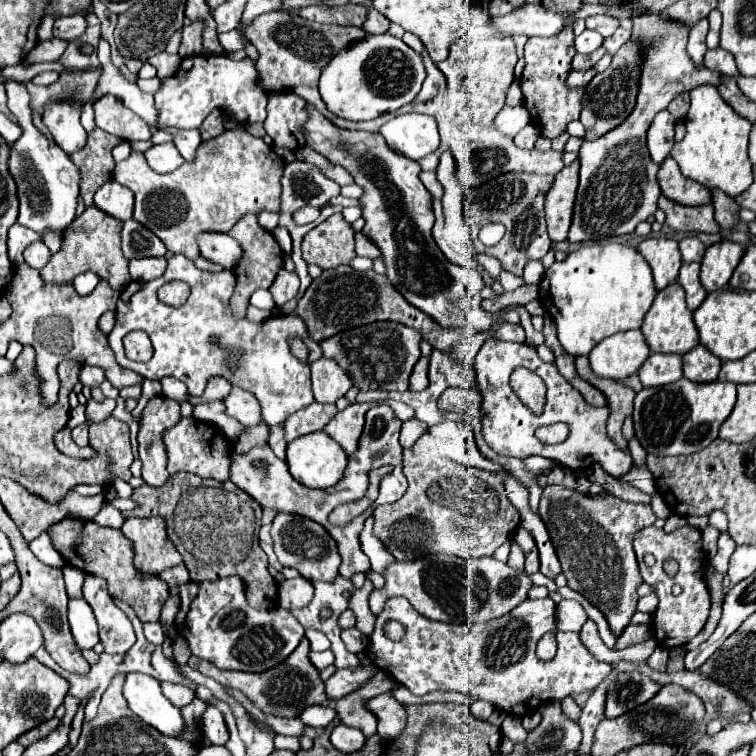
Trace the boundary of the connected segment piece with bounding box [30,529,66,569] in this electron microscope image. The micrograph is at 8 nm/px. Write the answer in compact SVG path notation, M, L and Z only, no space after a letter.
M46 529L44 533L40 533L40 535L30 543L30 549L32 549L32 553L34 553L42 563L46 563L46 565L50 565L50 567L54 567L54 569L64 569L66 561L64 561L64 557L62 557L62 553L54 547L48 531L50 531L50 529Z

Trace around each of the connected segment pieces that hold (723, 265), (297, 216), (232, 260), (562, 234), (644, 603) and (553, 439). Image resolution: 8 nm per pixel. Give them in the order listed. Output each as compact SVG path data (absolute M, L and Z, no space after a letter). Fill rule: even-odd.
M722 241L722 243L710 245L704 253L702 271L700 271L700 281L704 289L710 293L726 287L740 257L742 257L742 245L738 243Z
M302 207L302 209L294 211L292 219L298 225L306 225L306 223L312 223L318 215L320 215L320 209L316 209L316 207Z
M202 233L198 245L202 257L220 263L224 269L232 269L242 253L238 241L234 241L230 235L220 235L220 233Z
M576 159L572 165L564 167L556 175L550 191L546 193L544 211L546 211L548 235L552 241L564 241L568 235L576 187L578 187L578 169L580 169L580 159Z
M650 593L650 595L638 599L638 607L636 609L642 611L642 613L652 613L656 609L656 605L658 605L658 599L654 597L654 593Z
M554 423L554 425L546 425L538 428L535 435L540 441L544 441L544 443L556 445L556 443L566 441L568 433L570 431L568 431L568 425L566 423Z

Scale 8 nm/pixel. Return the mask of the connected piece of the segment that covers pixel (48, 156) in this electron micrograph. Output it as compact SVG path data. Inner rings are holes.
M6 83L6 93L8 93L8 99L10 99L10 111L16 115L18 123L22 127L22 135L20 135L18 141L14 141L10 145L10 157L8 157L8 171L12 173L16 187L18 187L18 201L20 201L18 223L40 233L40 235L44 231L52 231L52 233L64 237L68 227L76 219L76 207L78 207L78 197L80 197L80 169L70 161L70 157L50 137L46 137L32 123L30 107L26 105L28 103L26 89L20 83ZM26 161L32 161L30 173L34 173L36 187L42 191L40 211L36 211L30 205L30 197L28 197L30 177L26 177Z

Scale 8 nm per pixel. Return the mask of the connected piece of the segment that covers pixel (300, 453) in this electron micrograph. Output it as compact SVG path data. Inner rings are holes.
M324 431L302 435L302 437L294 439L292 443L288 443L288 449L286 449L286 463L288 463L290 475L298 483L302 483L306 487L314 487L314 489L332 487L342 477L342 473L346 469L346 461L348 461L348 455Z

